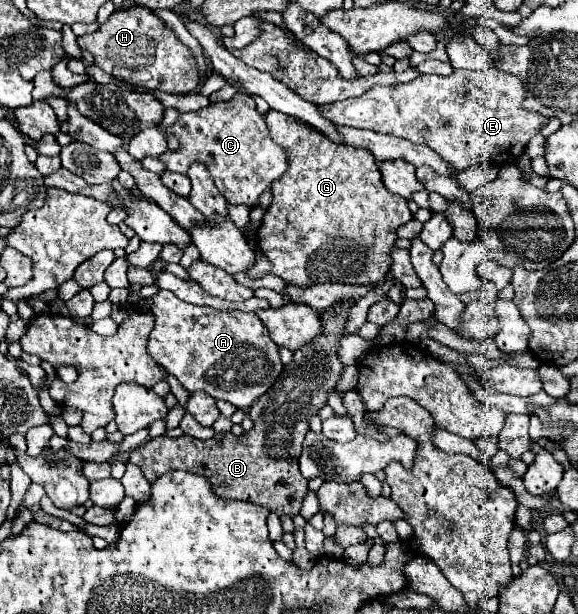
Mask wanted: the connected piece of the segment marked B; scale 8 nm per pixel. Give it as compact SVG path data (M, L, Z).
M354 301L336 303L320 315L324 335L296 351L294 359L282 369L276 383L252 405L252 431L246 431L240 437L232 433L216 433L206 441L190 435L182 435L178 439L160 435L132 449L128 463L140 467L150 483L172 469L184 469L208 477L214 491L226 499L250 501L276 515L298 515L308 491L308 479L298 471L298 455L308 431L308 419L326 405L326 395L334 389L344 367L336 355L336 341L344 335L344 317L350 305L354 305Z

